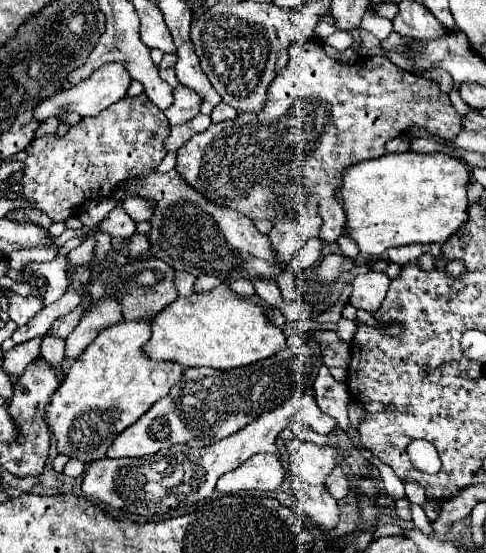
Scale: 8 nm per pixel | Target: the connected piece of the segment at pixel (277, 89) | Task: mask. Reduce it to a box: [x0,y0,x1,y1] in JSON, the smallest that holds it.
[177,42,461,242]

